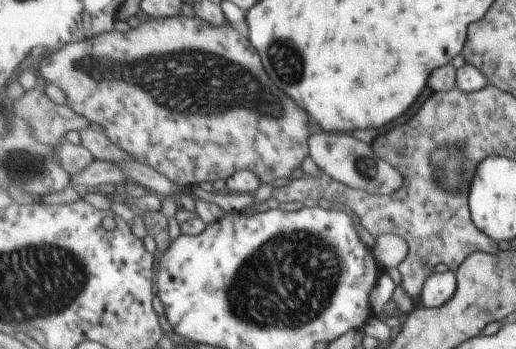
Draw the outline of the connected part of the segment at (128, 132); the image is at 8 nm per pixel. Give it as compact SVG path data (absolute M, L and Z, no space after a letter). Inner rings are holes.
M185 16L163 19L151 18L143 22L145 23L141 23L135 29L131 28L126 33L113 31L91 38L89 41L81 40L67 44L63 49L54 52L46 52L37 62L35 76L46 83L52 83L63 89L68 95L68 105L76 112L84 115L89 121L102 126L105 135L111 138L115 145L132 153L137 161L150 165L178 185L188 186L205 183L205 181L217 181L217 179L226 180L243 169L256 169L262 183L270 184L275 179L283 178L288 180L291 173L297 167L301 167L303 159L310 155L309 139L312 131L309 127L309 113L305 109L301 109L287 93L283 93L271 81L271 77L267 75L267 71L261 63L257 49L251 45L251 41L247 37L243 37L229 22L227 26L220 28L211 22L202 20L199 16L192 19ZM233 129L241 131L243 135L233 135Z

